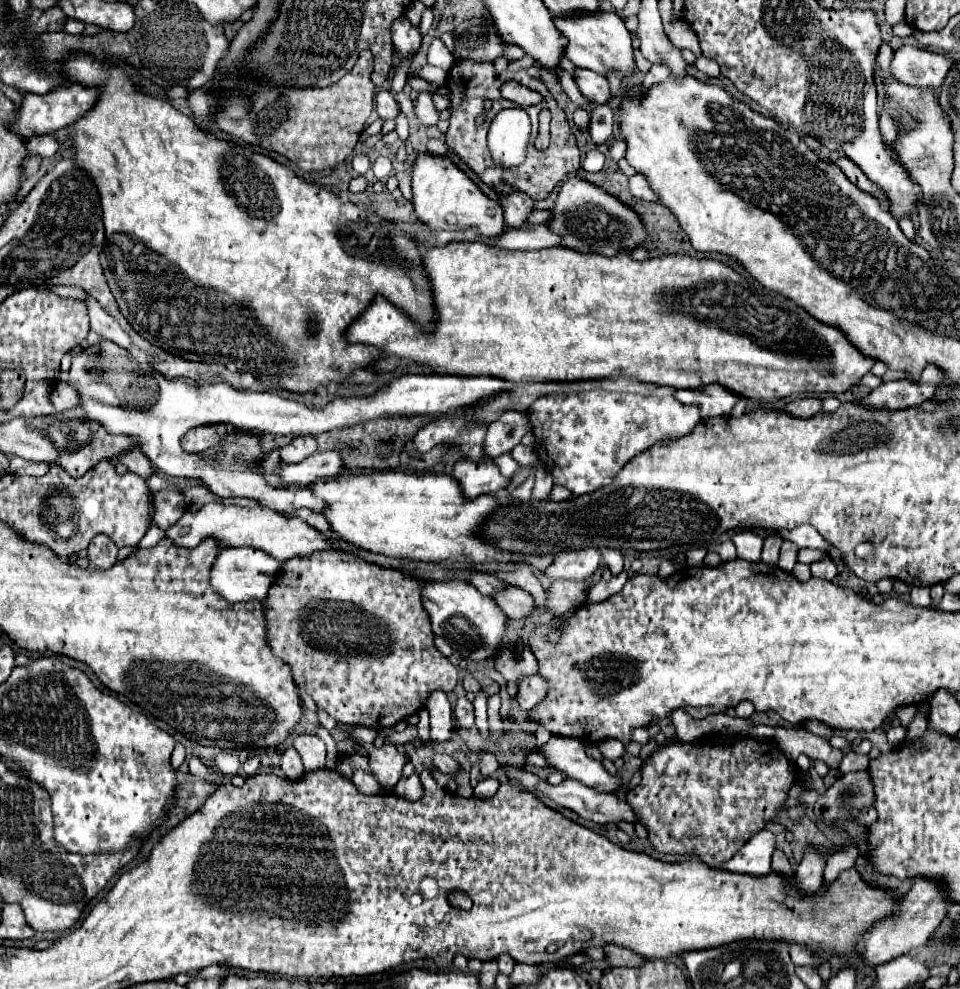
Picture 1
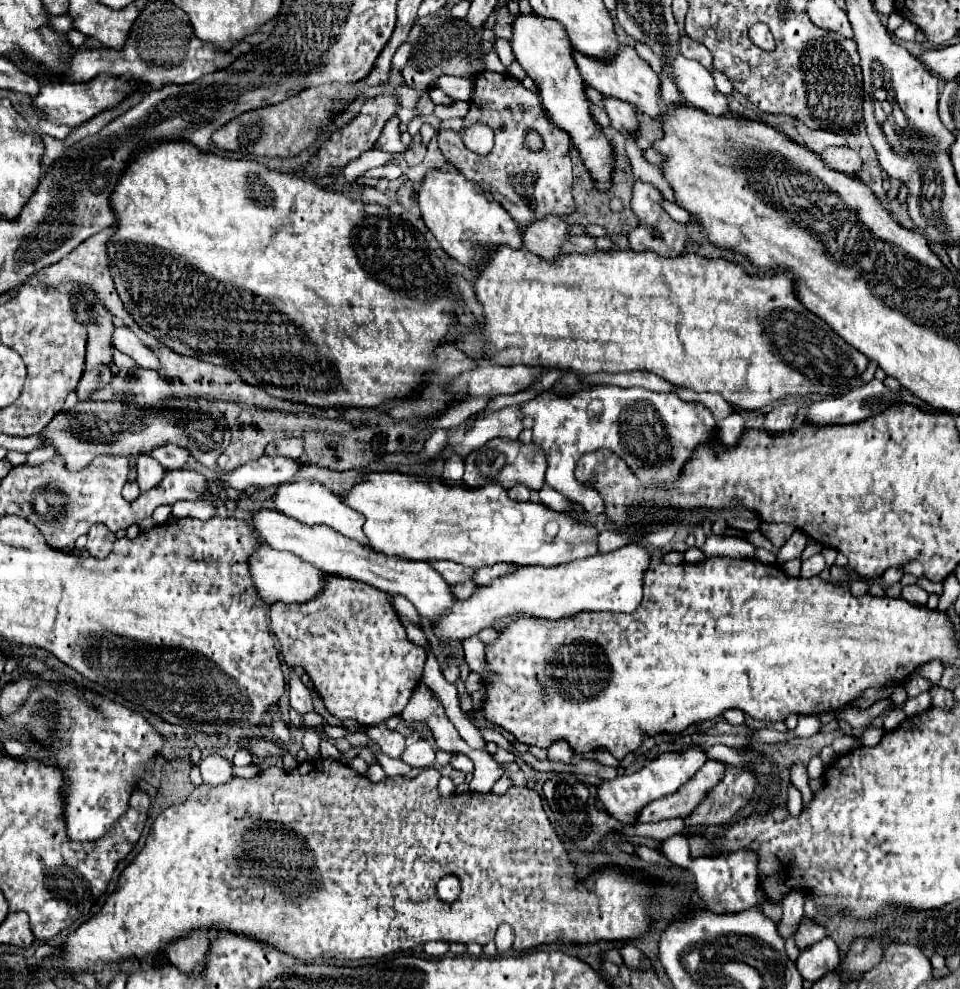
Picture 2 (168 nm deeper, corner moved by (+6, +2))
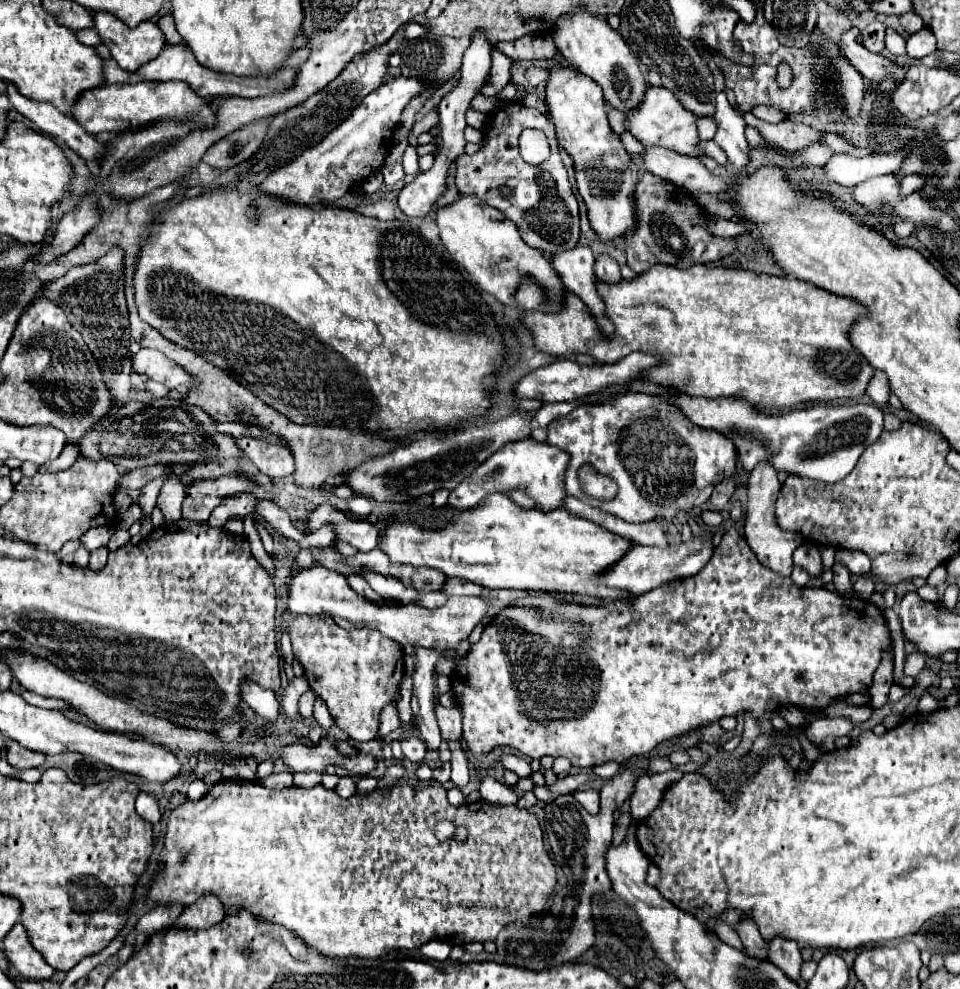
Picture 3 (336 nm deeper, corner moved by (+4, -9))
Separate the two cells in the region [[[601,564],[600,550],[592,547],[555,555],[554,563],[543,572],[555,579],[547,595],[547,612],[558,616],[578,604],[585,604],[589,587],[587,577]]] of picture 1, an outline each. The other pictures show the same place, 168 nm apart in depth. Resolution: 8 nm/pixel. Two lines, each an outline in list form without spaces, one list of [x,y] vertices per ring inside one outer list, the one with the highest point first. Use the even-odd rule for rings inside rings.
[[[590,547],[578,551],[563,551],[555,555],[554,563],[543,574],[555,580],[587,580],[601,564],[599,549]]]
[[[558,579],[551,584],[547,597],[547,612],[561,615],[578,604],[585,604],[588,580]]]

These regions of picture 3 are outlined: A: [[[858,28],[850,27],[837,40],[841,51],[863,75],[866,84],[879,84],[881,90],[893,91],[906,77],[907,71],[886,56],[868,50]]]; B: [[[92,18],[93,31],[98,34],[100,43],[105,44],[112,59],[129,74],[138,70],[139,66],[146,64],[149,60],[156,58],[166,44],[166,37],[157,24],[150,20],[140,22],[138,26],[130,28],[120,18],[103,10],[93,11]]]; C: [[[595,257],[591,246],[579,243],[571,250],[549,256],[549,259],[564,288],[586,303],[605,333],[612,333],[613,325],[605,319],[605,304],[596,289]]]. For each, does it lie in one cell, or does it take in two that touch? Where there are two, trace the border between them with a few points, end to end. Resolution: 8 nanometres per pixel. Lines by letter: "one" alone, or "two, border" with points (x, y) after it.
A: one
B: one
C: one

